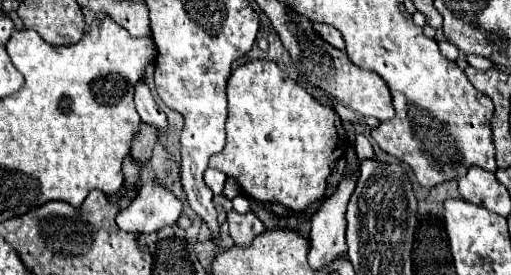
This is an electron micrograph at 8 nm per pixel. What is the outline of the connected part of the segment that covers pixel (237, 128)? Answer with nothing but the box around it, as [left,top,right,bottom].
[209,59,349,211]

